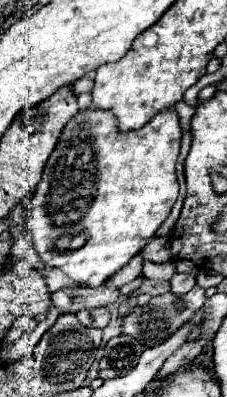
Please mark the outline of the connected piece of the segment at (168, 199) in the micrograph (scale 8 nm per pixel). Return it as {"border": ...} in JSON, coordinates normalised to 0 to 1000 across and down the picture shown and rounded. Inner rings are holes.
{"border":[[[401,262],[374,277],[348,277],[278,322],[260,358],[233,388],[207,403],[189,428],[189,453],[154,484],[154,514],[119,529],[119,569],[207,675],[269,675],[330,715],[366,715],[392,725],[436,725],[454,710],[542,675],[595,640],[630,630],[630,620],[674,599],[692,574],[744,544],[780,489],[789,463],[771,443],[771,413],[797,373],[797,317],[789,292],[762,272],[700,282],[656,312],[612,327],[533,332],[507,312],[507,292],[489,282],[419,272]],[[339,589],[383,589],[383,605],[348,625],[260,625],[269,599],[330,599]]]}

